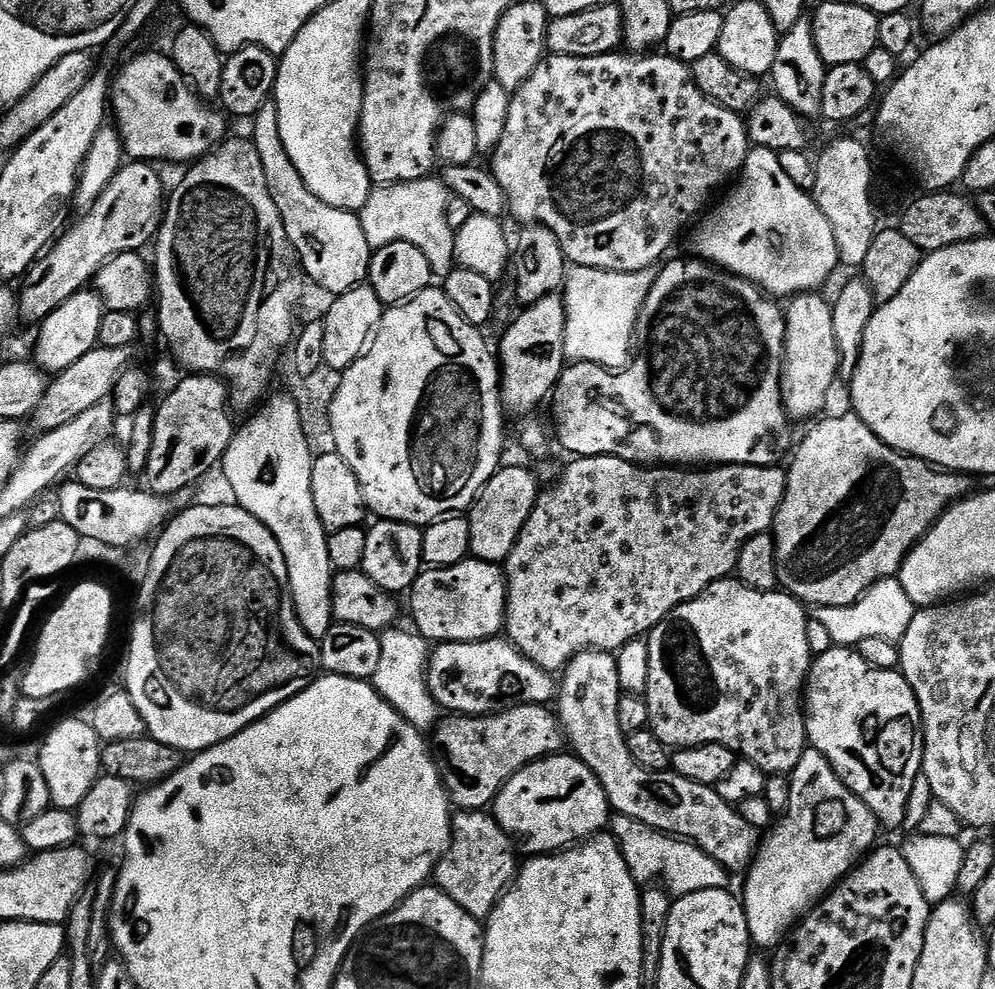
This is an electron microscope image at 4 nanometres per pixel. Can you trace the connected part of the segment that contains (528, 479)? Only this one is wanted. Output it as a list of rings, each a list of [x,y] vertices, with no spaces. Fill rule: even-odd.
[[[500,467],[490,478],[490,482],[486,482],[479,498],[472,503],[467,513],[471,555],[478,560],[503,565],[510,550],[514,550],[541,491],[542,484],[536,481],[536,476],[530,469]]]

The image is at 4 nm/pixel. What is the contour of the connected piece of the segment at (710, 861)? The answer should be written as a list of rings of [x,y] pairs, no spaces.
[[[613,815],[610,821],[610,834],[630,866],[630,874],[641,886],[659,882],[673,897],[694,894],[698,890],[718,890],[728,888],[730,874],[710,854],[706,854],[697,844],[689,844],[675,836],[665,836],[650,826],[634,818]]]

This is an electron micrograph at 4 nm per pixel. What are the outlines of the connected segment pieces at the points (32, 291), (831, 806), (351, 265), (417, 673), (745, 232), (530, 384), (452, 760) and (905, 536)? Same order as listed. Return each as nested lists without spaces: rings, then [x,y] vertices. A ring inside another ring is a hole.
[[[128,162],[120,167],[118,174],[114,174],[110,186],[96,199],[94,206],[87,209],[81,215],[84,217],[76,225],[73,223],[28,269],[26,279],[23,281],[24,289],[19,289],[18,292],[20,316],[23,319],[43,322],[74,294],[85,291],[95,281],[98,270],[102,270],[102,266],[110,262],[110,258],[127,252],[140,252],[147,244],[149,247],[155,241],[166,211],[166,188],[164,192],[164,184],[160,181],[159,174],[152,168],[155,167],[148,162]]]
[[[817,748],[804,751],[790,781],[787,815],[759,841],[756,858],[743,877],[742,903],[757,949],[783,945],[796,925],[877,843],[876,816],[843,784]]]
[[[275,103],[264,104],[262,110],[256,113],[254,123],[256,125],[252,128],[250,139],[258,150],[258,158],[262,158],[262,170],[266,170],[266,186],[270,186],[270,198],[274,198],[278,214],[282,214],[286,238],[290,238],[305,277],[331,294],[361,287],[367,281],[374,249],[370,242],[366,242],[366,230],[362,230],[359,215],[322,202],[322,198],[318,198],[318,194],[306,186],[290,154],[286,154]]]
[[[393,626],[379,633],[382,642],[382,662],[378,673],[379,693],[381,698],[396,711],[402,719],[421,730],[432,730],[441,723],[442,709],[430,694],[427,686],[420,688],[392,688],[395,684],[420,684],[426,680],[426,669],[430,655],[429,641],[415,631]]]
[[[753,147],[739,179],[741,184],[711,209],[712,216],[705,215],[695,225],[693,253],[717,268],[757,284],[773,298],[791,298],[797,293],[821,289],[840,263],[837,239],[830,222],[826,222],[826,214],[818,210],[809,193],[794,186],[786,170],[782,170],[778,152]]]
[[[560,292],[550,294],[534,304],[527,305],[524,313],[509,326],[498,348],[498,363],[500,366],[500,398],[509,413],[517,412],[524,416],[532,412],[540,403],[551,397],[556,383],[560,380],[566,367],[566,306]]]
[[[543,704],[518,706],[492,716],[457,715],[445,719],[435,729],[434,735],[435,747],[444,751],[449,766],[456,771],[447,773],[446,783],[455,807],[460,810],[487,809],[505,782],[518,774],[518,770],[536,760],[563,753],[566,748],[559,715]]]
[[[855,414],[849,416],[836,416],[833,420],[824,420],[821,424],[816,424],[808,432],[808,437],[795,449],[791,457],[792,468],[787,469],[788,490],[784,495],[784,502],[776,515],[774,525],[774,535],[776,537],[776,547],[778,549],[778,567],[783,591],[789,596],[796,597],[805,606],[850,606],[858,599],[870,586],[874,586],[879,580],[886,580],[895,577],[899,573],[900,567],[904,564],[908,552],[915,544],[921,540],[935,524],[938,517],[943,512],[951,508],[957,500],[965,499],[973,491],[973,481],[967,475],[947,470],[937,470],[933,465],[927,464],[924,460],[919,460],[916,456],[905,456],[904,453],[886,446],[886,442],[879,440],[862,422],[862,418]]]

